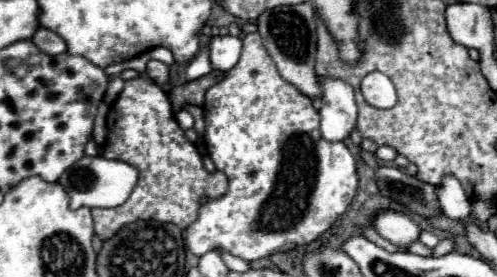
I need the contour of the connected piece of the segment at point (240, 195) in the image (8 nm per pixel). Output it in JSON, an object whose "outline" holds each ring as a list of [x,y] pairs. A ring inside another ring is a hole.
{"outline":[[[247,33],[243,37],[239,63],[207,91],[203,111],[205,147],[215,167],[229,177],[229,191],[217,201],[203,203],[197,221],[187,227],[185,243],[195,257],[213,249],[227,251],[245,261],[285,253],[315,241],[351,205],[359,183],[353,155],[345,143],[329,143],[321,137],[319,113],[313,109],[311,99],[279,75],[259,33]]]}

